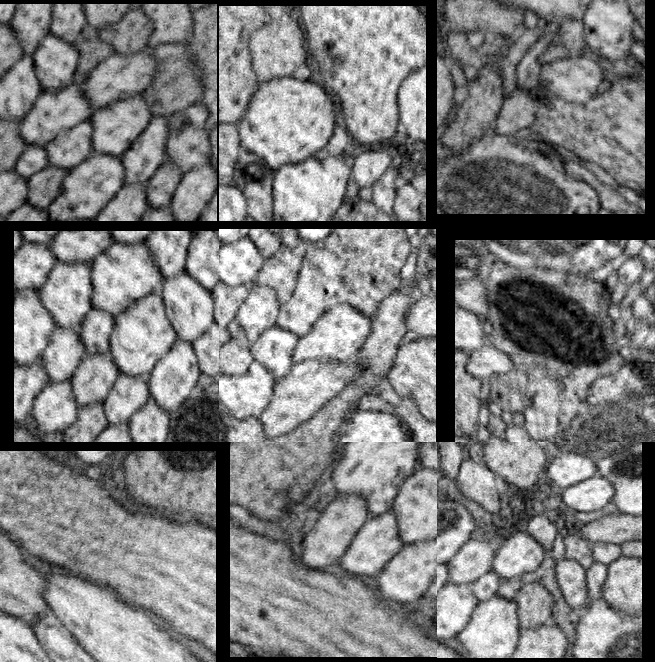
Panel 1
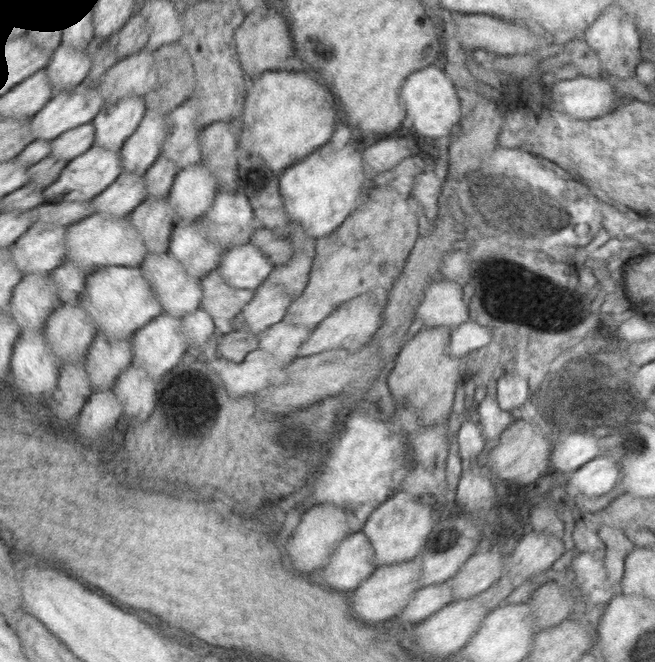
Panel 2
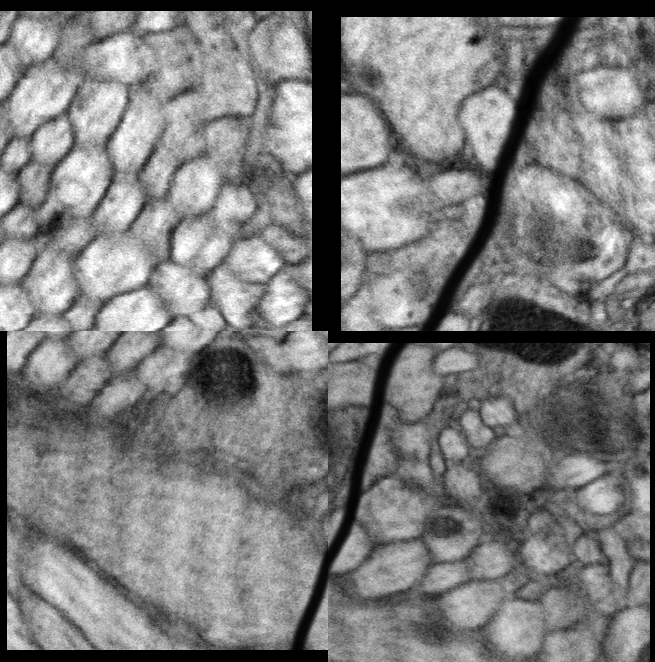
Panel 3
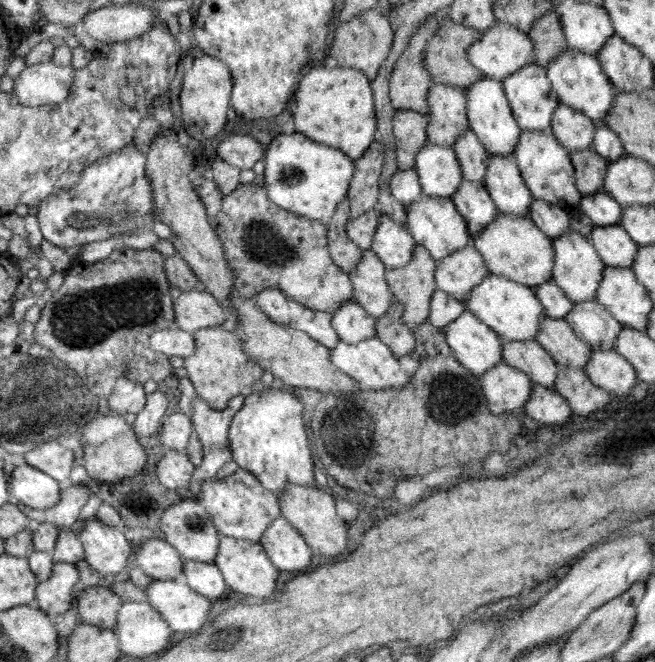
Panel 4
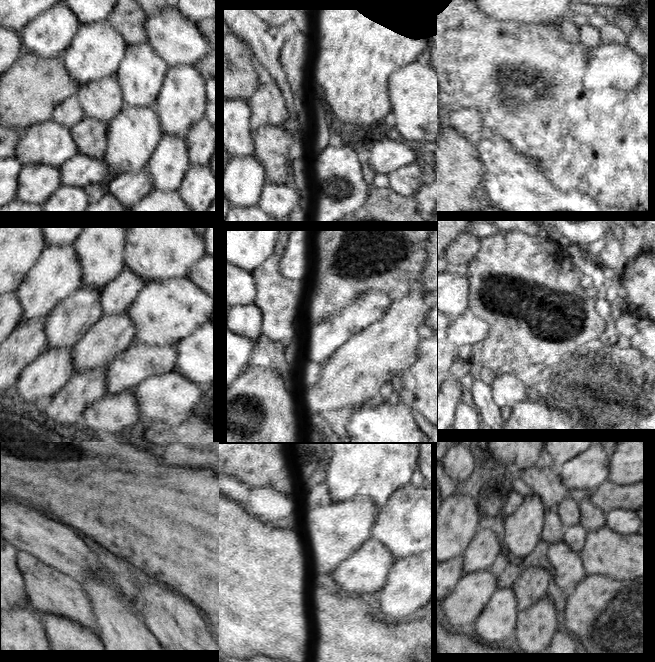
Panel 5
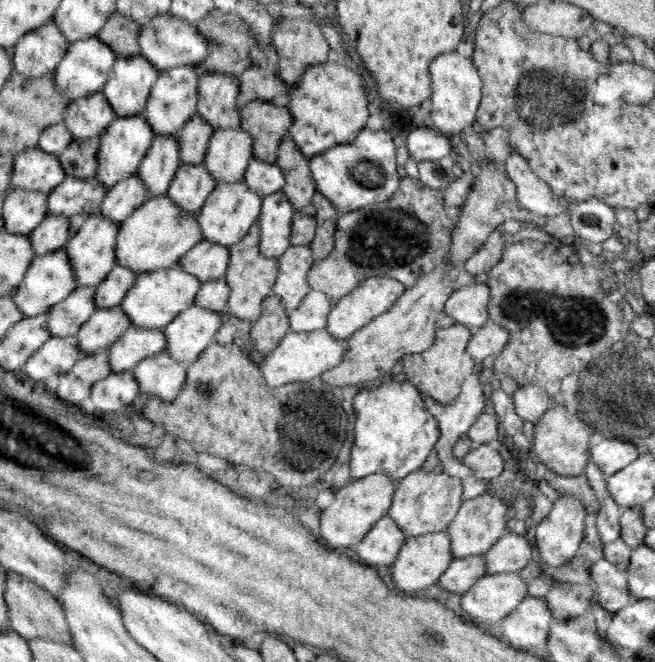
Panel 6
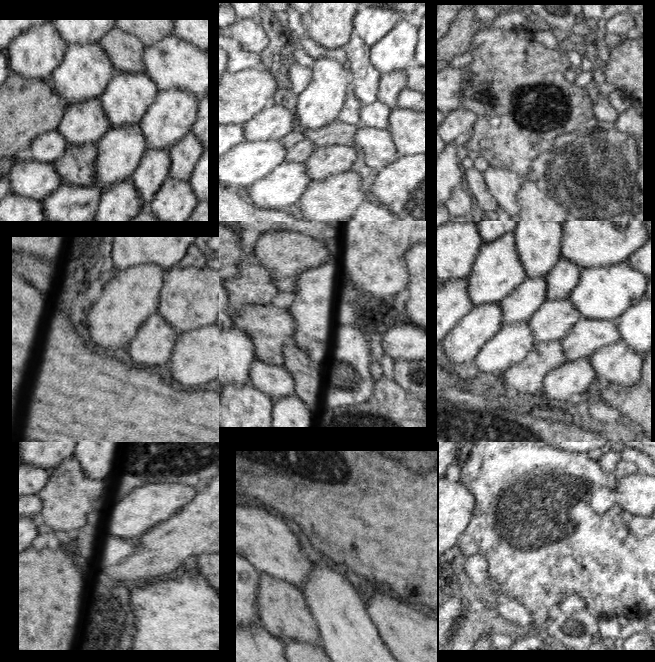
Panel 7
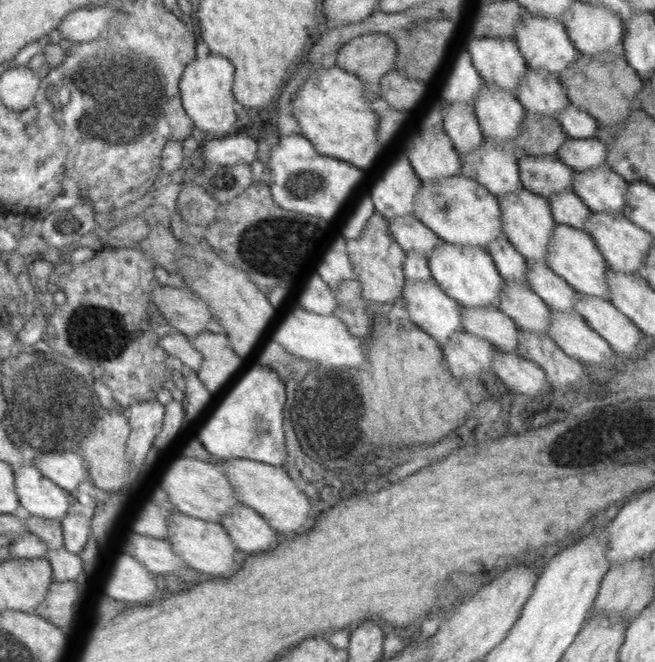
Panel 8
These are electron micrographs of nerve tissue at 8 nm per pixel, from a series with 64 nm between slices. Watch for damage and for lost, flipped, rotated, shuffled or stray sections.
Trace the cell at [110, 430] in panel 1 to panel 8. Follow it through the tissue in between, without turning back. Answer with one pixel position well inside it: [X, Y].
[513, 371]

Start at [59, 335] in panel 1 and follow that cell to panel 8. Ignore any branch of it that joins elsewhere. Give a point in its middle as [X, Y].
[557, 294]

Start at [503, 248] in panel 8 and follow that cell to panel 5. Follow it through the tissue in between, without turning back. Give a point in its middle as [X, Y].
[118, 297]

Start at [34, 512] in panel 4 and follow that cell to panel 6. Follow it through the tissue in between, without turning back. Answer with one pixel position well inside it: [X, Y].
[580, 485]

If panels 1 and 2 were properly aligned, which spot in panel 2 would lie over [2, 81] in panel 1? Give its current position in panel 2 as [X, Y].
[9, 91]

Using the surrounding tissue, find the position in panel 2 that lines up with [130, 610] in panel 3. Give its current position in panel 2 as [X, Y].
[117, 617]

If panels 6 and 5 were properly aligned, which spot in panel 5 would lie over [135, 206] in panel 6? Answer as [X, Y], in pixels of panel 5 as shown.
[152, 188]

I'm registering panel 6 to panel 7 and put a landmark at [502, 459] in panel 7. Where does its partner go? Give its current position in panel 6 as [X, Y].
[507, 37]

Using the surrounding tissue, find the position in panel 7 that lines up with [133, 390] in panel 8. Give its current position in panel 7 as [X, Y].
[512, 158]

